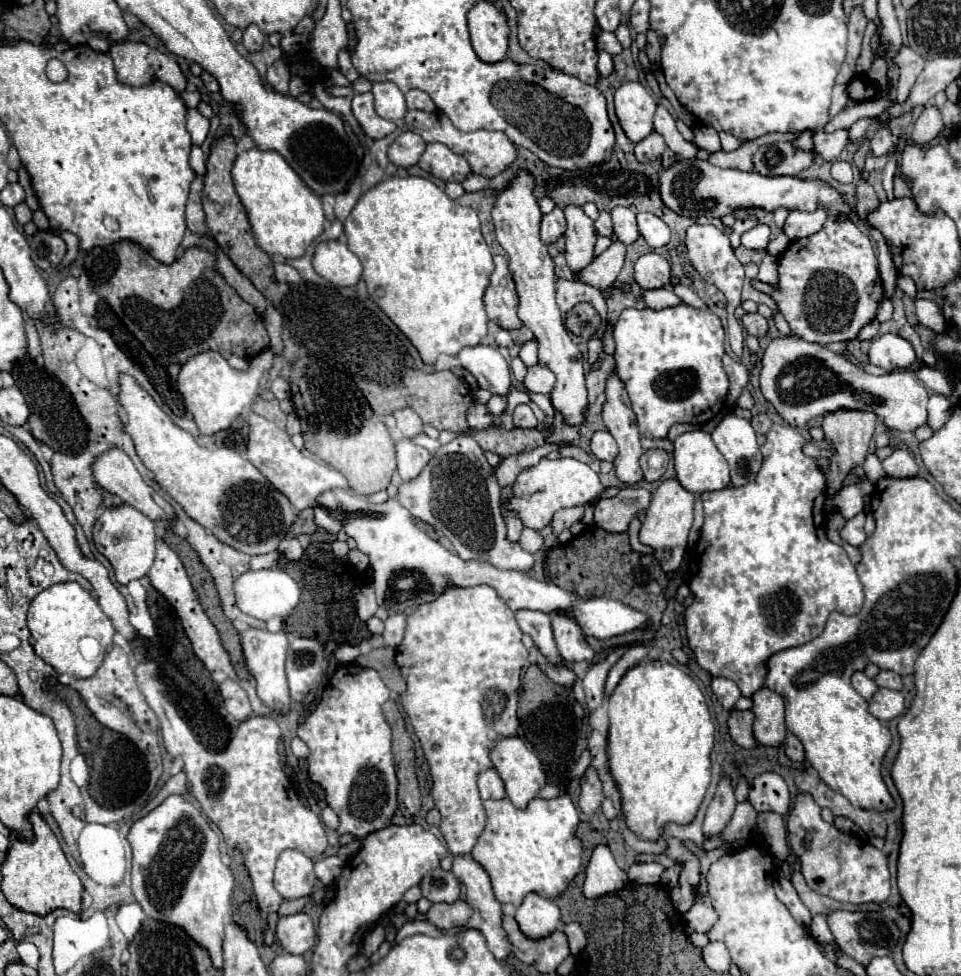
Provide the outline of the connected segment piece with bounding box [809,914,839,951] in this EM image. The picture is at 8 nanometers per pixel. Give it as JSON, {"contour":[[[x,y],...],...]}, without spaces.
{"contour":[[[818,914],[813,916],[812,922],[809,926],[809,931],[819,943],[830,944],[835,951],[839,950],[833,934],[828,927],[826,915]]]}

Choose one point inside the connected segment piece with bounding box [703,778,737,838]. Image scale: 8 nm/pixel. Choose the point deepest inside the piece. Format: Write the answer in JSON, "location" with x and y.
{"location":[719,813]}

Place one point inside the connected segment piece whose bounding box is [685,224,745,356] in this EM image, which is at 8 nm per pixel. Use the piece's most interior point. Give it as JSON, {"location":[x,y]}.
{"location":[709,250]}

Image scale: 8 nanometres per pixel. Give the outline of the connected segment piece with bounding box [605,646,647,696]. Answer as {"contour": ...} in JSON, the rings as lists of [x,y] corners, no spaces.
{"contour":[[[631,646],[627,648],[627,652],[619,658],[619,662],[609,670],[609,676],[607,676],[607,682],[605,682],[605,696],[609,696],[615,686],[619,684],[619,680],[623,678],[623,674],[635,666],[635,664],[641,664],[647,660],[647,648],[645,646]]]}

